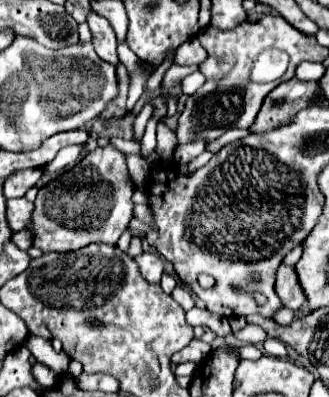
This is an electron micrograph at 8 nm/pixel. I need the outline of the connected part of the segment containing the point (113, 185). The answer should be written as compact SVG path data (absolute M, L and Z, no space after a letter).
M114 145L98 147L96 151L90 151L74 169L62 173L54 183L48 183L38 191L36 197L36 209L32 215L32 227L34 233L34 247L40 247L42 251L76 251L90 243L108 243L116 245L122 231L128 227L128 221L134 217L130 215L130 187L134 193L134 183L130 179L128 167L126 167L126 155L118 151Z

